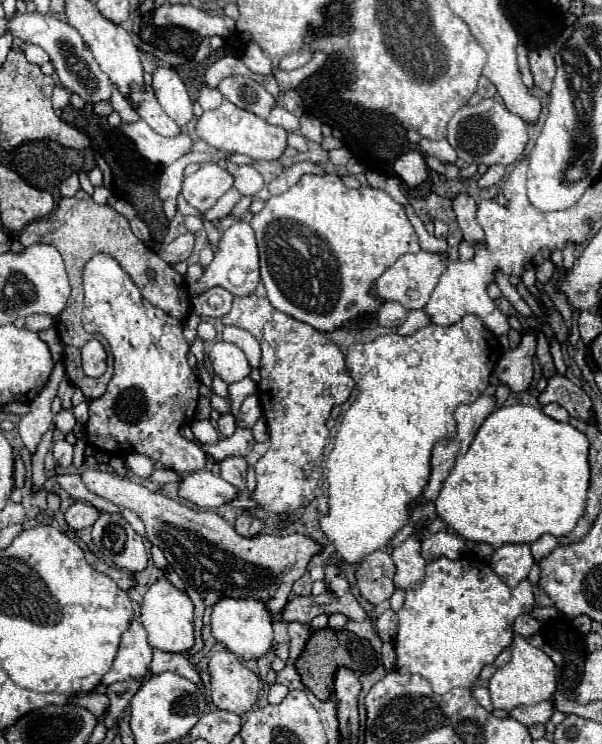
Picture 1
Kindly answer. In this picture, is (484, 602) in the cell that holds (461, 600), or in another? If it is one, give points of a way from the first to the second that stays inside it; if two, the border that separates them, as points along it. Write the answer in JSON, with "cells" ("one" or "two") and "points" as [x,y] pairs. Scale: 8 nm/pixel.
{"cells":"one","points":[[467,597],[473,594],[482,606]]}

